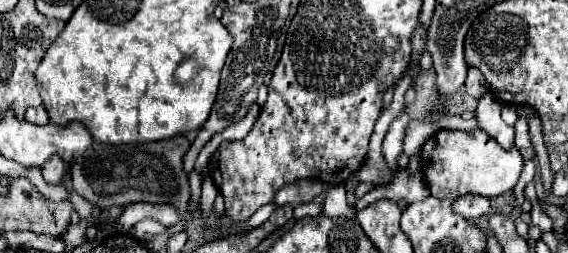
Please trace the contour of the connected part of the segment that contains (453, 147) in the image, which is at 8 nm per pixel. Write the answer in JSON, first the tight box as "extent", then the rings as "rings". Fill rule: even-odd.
{"extent":[421,129,523,199],"rings":[[[441,129],[427,139],[421,151],[421,169],[431,185],[431,195],[459,199],[467,193],[477,193],[483,197],[495,197],[505,191],[511,191],[523,171],[523,155],[517,147],[505,151],[499,143],[483,133],[475,131],[453,131]],[[489,147],[489,151],[485,151]]]}

